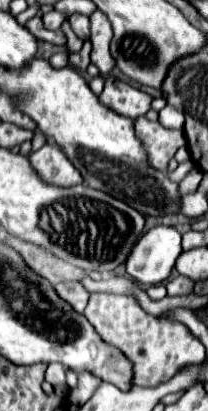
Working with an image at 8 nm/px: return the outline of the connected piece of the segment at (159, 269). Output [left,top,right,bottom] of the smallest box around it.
[127,226,181,286]

